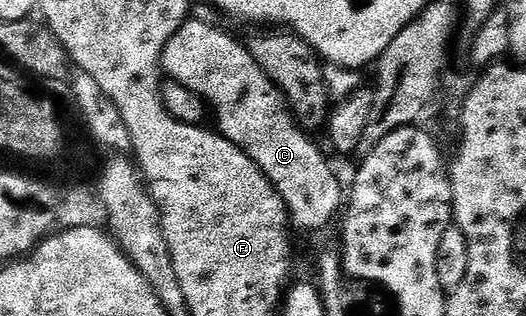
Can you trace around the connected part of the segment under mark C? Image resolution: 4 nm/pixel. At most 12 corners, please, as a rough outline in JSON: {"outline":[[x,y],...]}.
{"outline":[[190,18],[161,55],[321,232],[341,184],[248,47]]}

